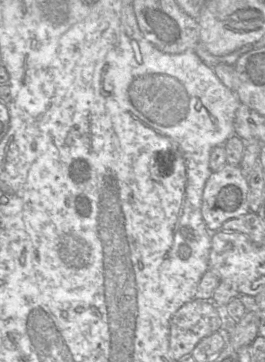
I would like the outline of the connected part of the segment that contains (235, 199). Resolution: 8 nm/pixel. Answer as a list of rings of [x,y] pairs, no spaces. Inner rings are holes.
[[[225,164],[220,170],[212,172],[204,186],[201,213],[210,232],[217,232],[224,222],[249,212],[249,182],[239,166]]]

